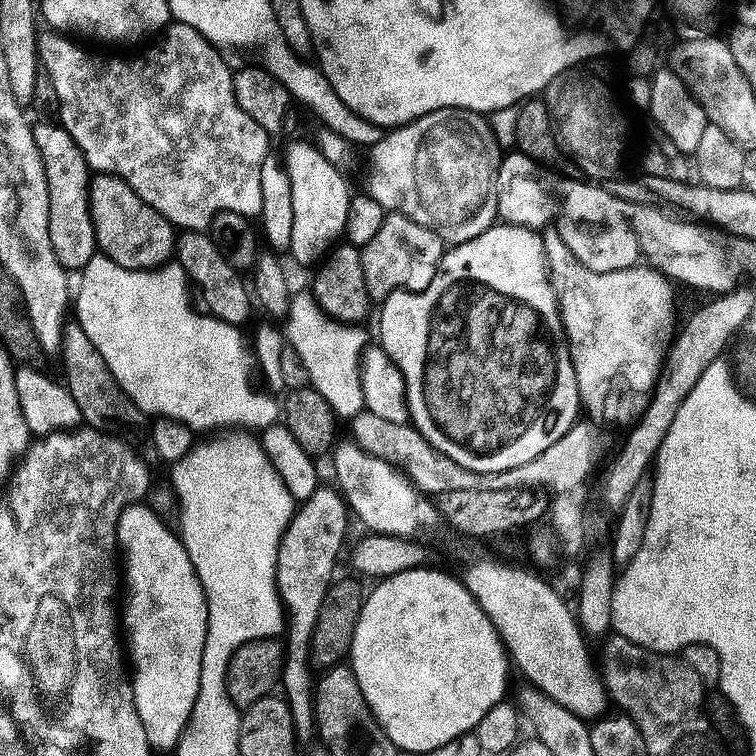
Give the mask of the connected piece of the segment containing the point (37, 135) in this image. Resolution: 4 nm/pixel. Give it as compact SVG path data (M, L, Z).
M38 122L33 125L33 134L39 153L42 154L47 185L50 187L50 240L59 264L65 271L76 274L82 272L98 254L96 231L92 212L89 210L92 171L81 148L63 125L54 122L40 123L44 124Z

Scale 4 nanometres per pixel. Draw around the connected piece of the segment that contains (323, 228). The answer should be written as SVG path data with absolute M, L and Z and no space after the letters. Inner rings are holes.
M296 142L289 146L284 153L284 165L290 174L291 190L293 191L294 207L294 233L289 248L290 256L302 266L317 265L323 261L327 252L343 236L346 226L347 211L352 197L352 190L349 190L345 178L340 174L341 169L329 162L319 150L317 145L306 142Z

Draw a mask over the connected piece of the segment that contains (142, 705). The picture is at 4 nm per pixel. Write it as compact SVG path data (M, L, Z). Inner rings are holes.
M147 503L133 504L122 514L118 526L119 551L122 553L122 572L126 577L126 600L128 596L128 608L126 604L126 640L132 643L130 648L130 679L134 690L134 702L138 706L138 718L142 718L142 726L146 726L146 738L152 743L153 749L171 753L179 744L184 731L188 729L188 723L194 712L194 702L198 702L198 690L202 686L202 654L206 650L206 634L208 633L208 599L202 590L202 582L194 570L194 562L190 562L190 554L186 550L184 541L175 531L172 532L164 525L164 520L152 508L147 508Z

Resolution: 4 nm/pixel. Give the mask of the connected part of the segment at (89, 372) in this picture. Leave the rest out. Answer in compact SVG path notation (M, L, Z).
M74 322L65 327L60 358L64 362L64 372L68 378L68 393L72 395L74 402L78 402L78 410L87 427L121 438L131 437L131 432L143 430L146 423L144 413L128 397L126 390L118 386L118 378L110 374L110 366L106 366L106 360L98 353L90 338L86 337L86 332L80 328L79 323Z

